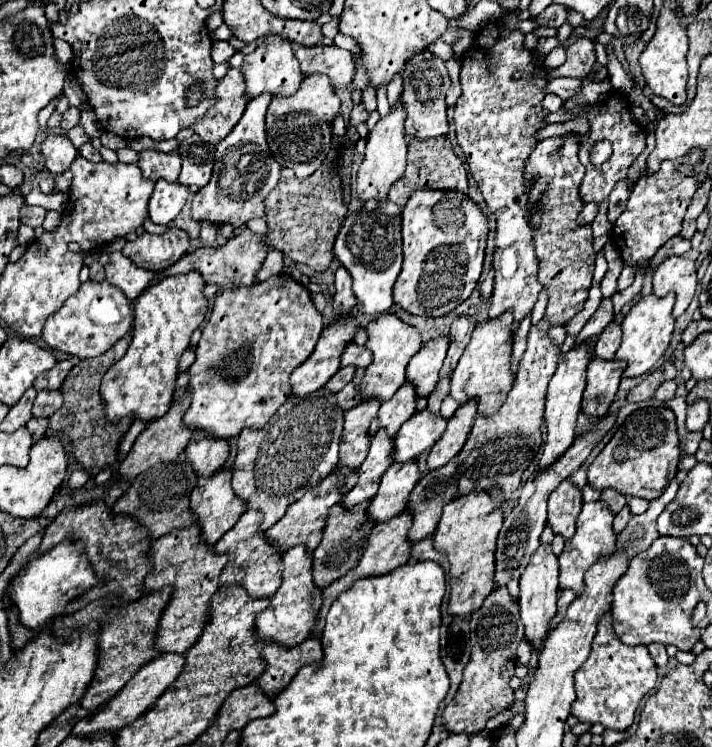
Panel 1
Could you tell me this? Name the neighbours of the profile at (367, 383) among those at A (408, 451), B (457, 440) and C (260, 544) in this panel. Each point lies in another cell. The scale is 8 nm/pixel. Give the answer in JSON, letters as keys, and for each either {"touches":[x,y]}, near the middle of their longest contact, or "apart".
{"A":"apart","B":"apart","C":"apart"}

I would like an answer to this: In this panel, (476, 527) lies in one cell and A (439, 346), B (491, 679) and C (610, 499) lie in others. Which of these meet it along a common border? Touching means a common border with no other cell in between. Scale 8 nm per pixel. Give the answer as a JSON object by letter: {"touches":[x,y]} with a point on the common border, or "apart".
{"A":"apart","B":{"touches":[482,602]},"C":"apart"}

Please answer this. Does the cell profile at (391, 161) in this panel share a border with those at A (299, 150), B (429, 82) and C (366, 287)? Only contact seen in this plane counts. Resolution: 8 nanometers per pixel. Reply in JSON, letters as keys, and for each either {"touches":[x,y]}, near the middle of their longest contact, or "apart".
{"A":"apart","B":{"touches":[405,119]},"C":{"touches":[371,199]}}

